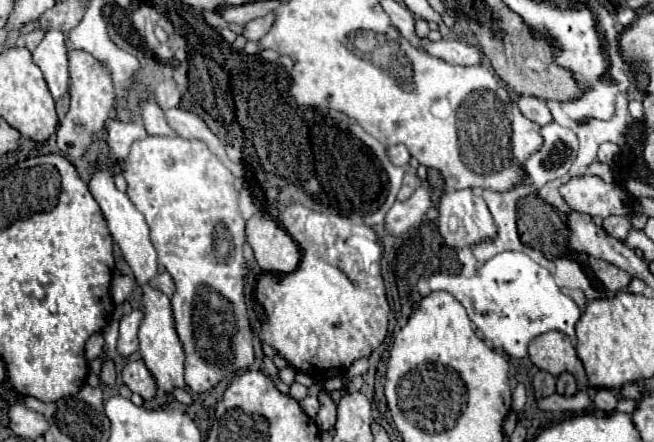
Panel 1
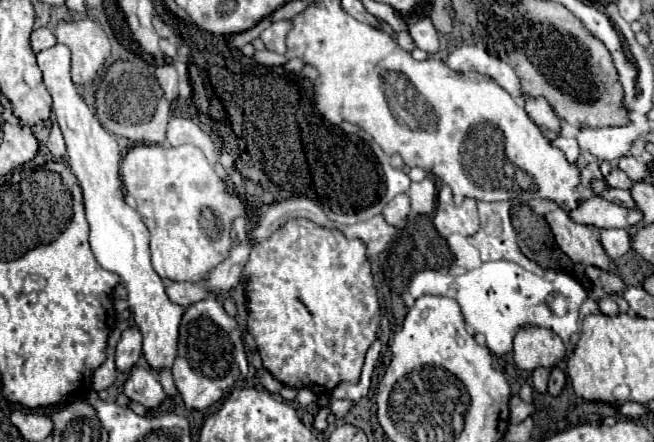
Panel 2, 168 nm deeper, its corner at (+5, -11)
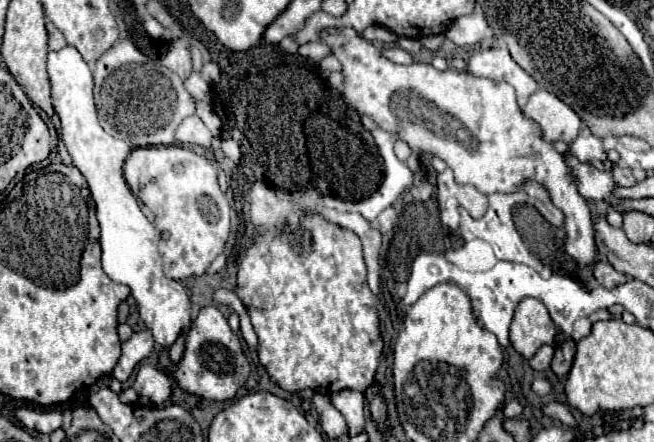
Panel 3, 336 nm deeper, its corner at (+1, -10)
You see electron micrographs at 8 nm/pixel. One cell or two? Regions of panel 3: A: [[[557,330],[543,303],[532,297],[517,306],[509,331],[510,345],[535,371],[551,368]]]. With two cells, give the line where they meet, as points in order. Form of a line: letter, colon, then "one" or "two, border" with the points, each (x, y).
A: two, border (553, 346), (544, 344), (530, 360)

